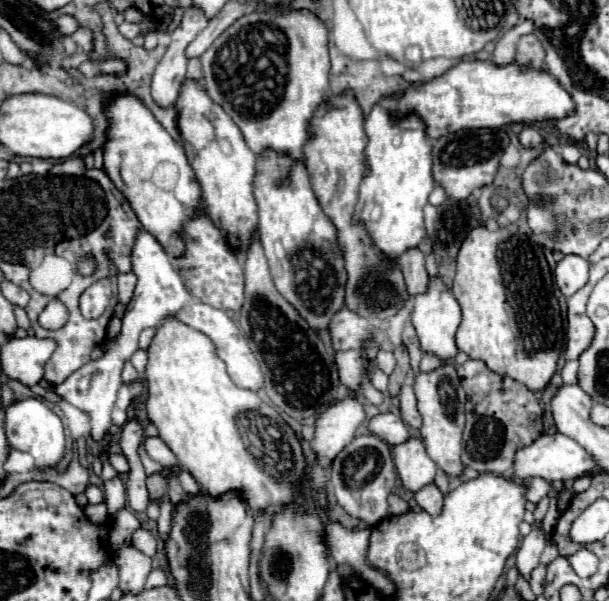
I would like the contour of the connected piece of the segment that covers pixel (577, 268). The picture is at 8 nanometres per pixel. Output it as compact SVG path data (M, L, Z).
M574 254L564 256L564 260L560 260L554 270L554 278L560 292L566 298L572 296L576 290L580 290L588 282L588 260Z

